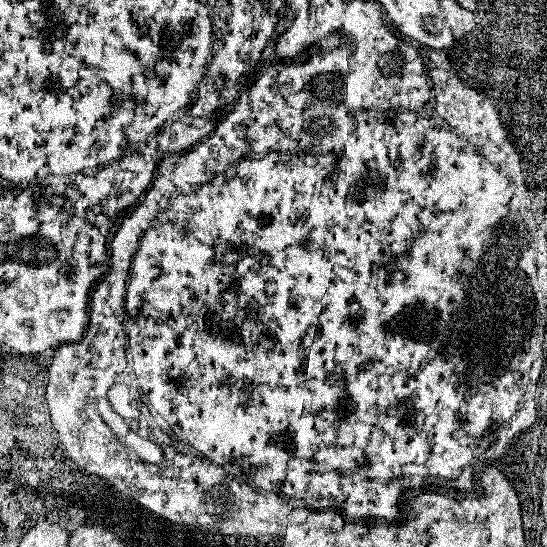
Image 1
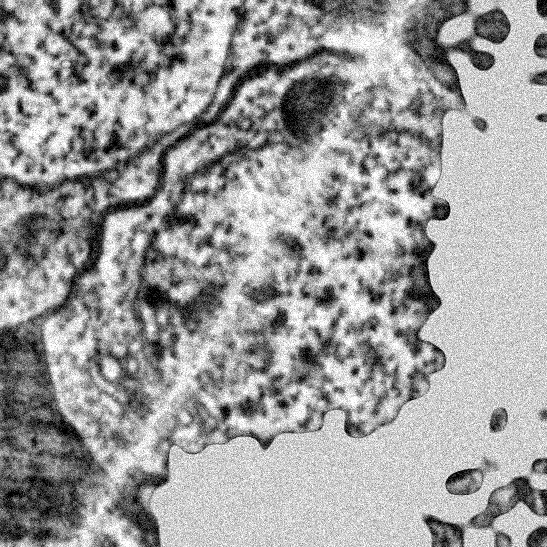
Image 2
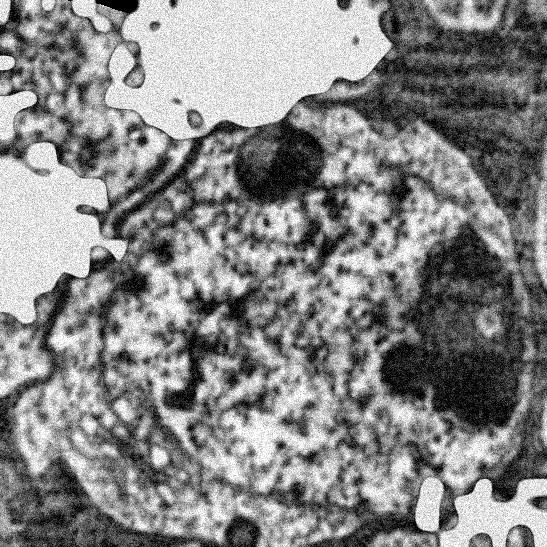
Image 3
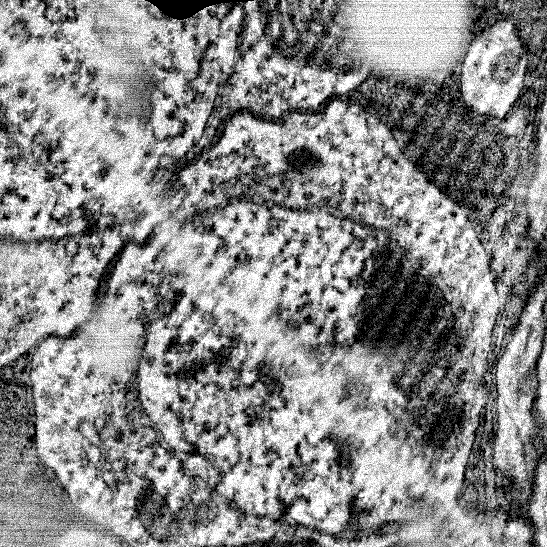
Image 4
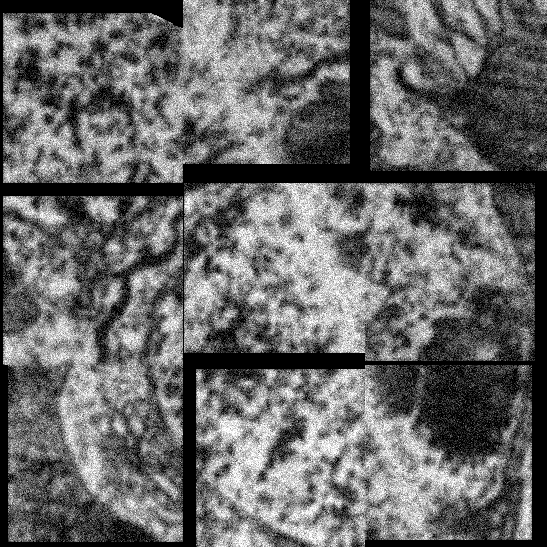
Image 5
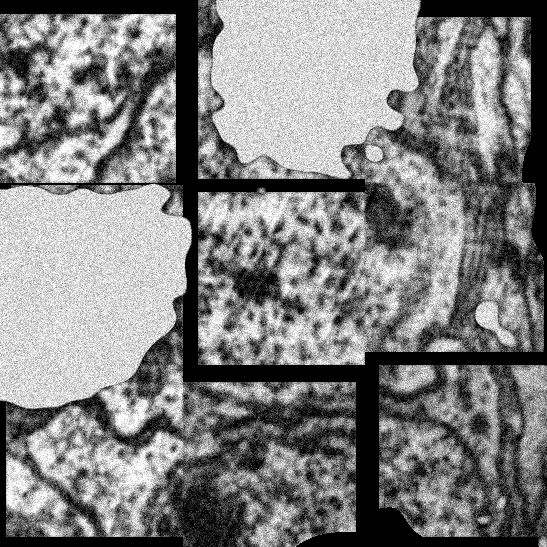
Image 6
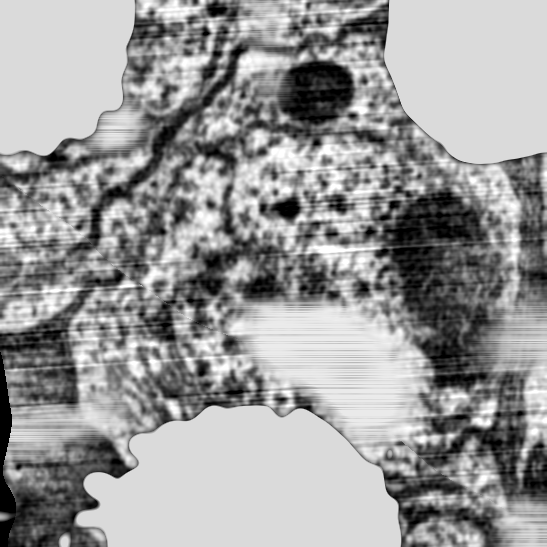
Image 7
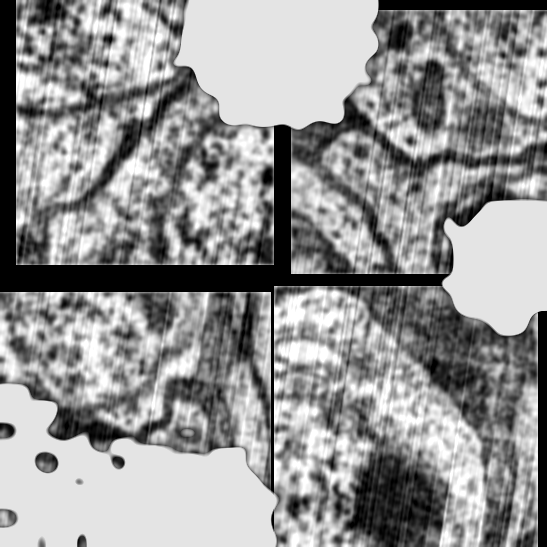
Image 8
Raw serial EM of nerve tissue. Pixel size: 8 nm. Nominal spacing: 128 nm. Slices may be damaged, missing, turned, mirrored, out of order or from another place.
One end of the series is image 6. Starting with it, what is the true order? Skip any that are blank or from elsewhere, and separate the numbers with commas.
6, 8, 4, 7, 2, 3, 5, 1

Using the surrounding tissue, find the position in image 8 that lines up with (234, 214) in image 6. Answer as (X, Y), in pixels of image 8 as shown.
(257, 188)

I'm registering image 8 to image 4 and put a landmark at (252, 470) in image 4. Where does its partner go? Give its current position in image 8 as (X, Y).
(531, 85)

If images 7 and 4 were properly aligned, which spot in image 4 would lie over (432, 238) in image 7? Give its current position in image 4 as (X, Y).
(409, 316)

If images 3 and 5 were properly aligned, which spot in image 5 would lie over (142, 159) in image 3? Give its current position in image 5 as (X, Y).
(199, 131)

